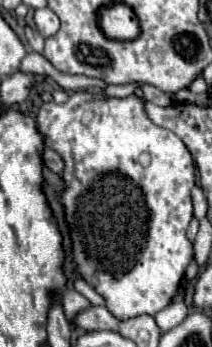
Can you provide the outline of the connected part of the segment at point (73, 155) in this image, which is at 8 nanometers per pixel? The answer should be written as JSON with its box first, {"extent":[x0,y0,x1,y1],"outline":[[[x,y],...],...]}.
{"extent":[37,92,195,320],"outline":[[[75,92],[65,104],[43,104],[37,114],[37,128],[45,136],[45,146],[59,152],[65,160],[61,172],[63,182],[65,172],[73,170],[73,180],[65,182],[59,200],[73,242],[77,274],[105,298],[109,312],[117,320],[129,320],[141,314],[155,316],[179,292],[181,278],[193,256],[193,244],[185,232],[193,218],[191,188],[195,186],[195,162],[187,146],[171,130],[153,126],[145,118],[141,100],[133,94],[119,100]]]}

